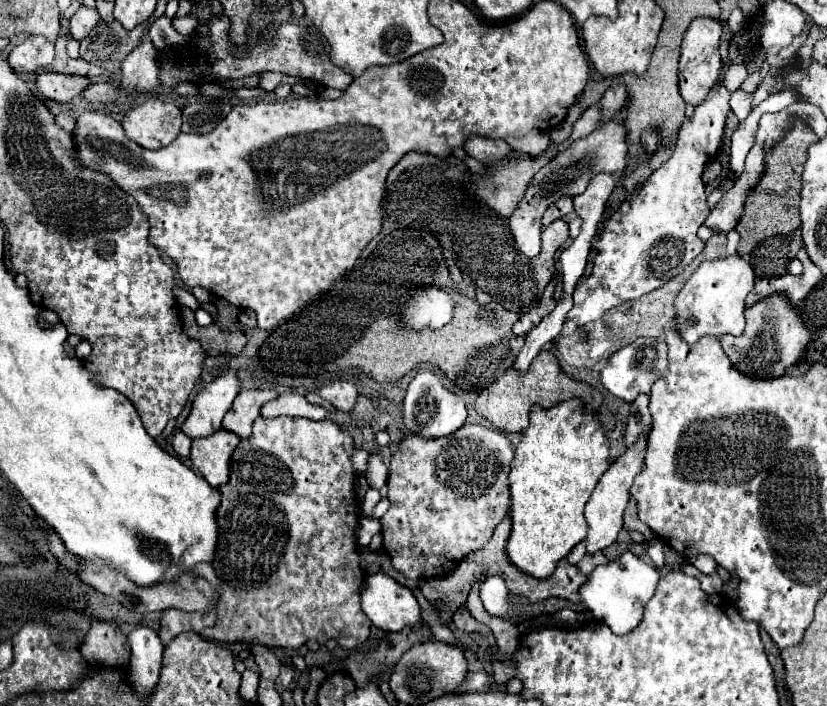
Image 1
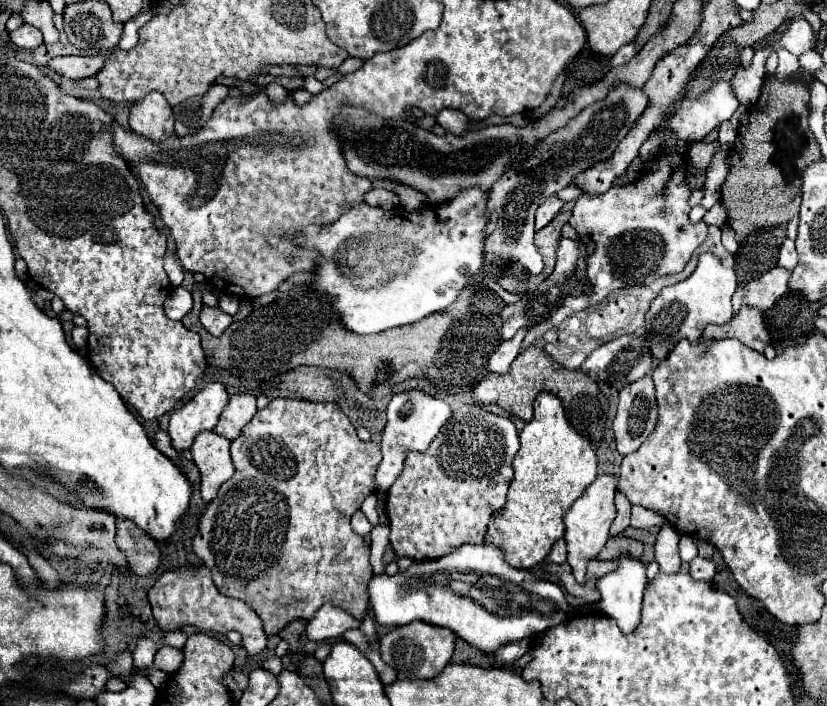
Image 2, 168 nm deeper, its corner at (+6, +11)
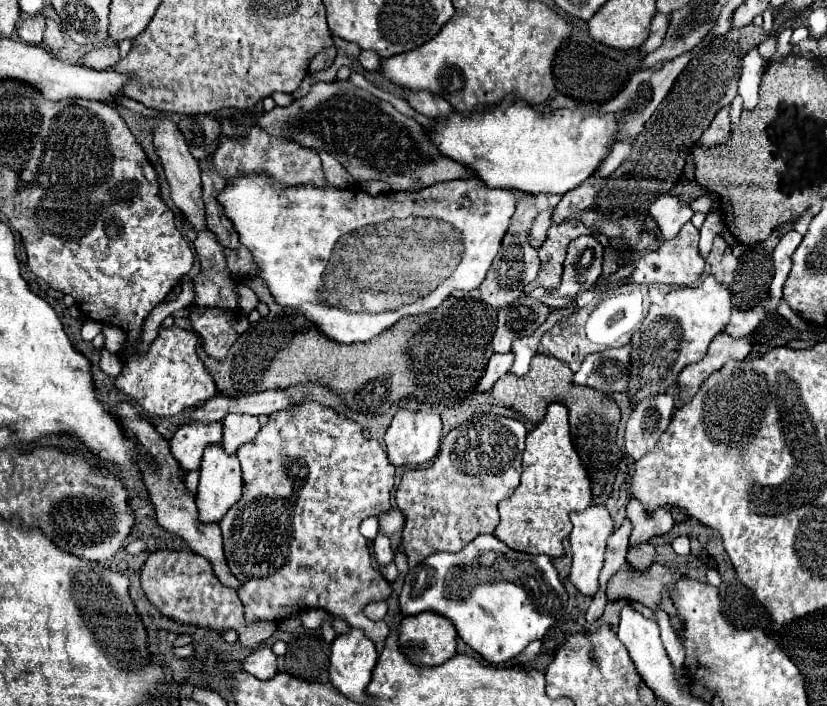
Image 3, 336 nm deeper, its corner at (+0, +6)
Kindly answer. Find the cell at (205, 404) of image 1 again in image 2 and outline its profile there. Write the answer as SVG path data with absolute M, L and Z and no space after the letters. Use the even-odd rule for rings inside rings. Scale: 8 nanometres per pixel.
M210 382L170 416L168 434L176 450L190 448L200 430L212 430L226 408L228 392L222 382Z

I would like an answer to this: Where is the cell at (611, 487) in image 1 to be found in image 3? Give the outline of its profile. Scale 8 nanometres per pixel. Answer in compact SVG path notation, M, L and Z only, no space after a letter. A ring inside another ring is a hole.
M592 505L580 513L574 513L572 517L572 533L570 533L570 543L572 543L572 567L570 567L570 583L588 597L594 597L598 591L598 575L604 565L604 551L606 551L606 539L612 535L612 519L602 505Z

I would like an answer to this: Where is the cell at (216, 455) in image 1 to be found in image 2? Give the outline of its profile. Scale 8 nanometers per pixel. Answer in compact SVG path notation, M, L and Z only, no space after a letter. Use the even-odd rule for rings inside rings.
M204 430L196 436L192 444L192 458L200 470L200 494L204 502L210 502L222 482L234 474L234 464L230 460L230 440L222 438L214 430Z

